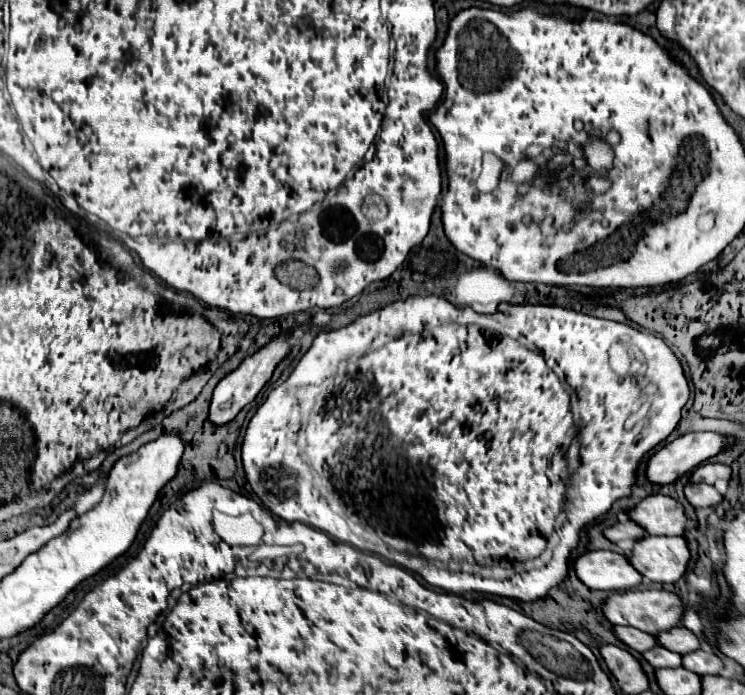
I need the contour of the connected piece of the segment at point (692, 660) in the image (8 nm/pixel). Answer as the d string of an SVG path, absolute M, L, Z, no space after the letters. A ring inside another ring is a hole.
M695 650L689 654L683 654L683 668L689 668L691 672L705 676L705 674L717 674L723 668L723 662L715 654Z

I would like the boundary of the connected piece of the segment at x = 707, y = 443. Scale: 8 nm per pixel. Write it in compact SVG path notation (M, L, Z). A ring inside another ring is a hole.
M715 432L679 436L649 456L645 476L651 484L671 484L675 478L689 474L701 462L721 452L727 444L729 440Z

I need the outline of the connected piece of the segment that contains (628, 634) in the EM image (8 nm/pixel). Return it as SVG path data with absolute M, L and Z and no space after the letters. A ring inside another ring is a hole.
M613 626L613 634L619 642L623 642L627 648L635 650L635 652L647 652L649 648L653 648L653 636L645 634L637 628L625 628L625 626Z

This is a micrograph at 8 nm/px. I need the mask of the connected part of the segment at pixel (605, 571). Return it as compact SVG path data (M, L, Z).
M585 552L575 558L573 570L593 590L629 590L641 582L641 576L637 576L629 560L615 552Z

